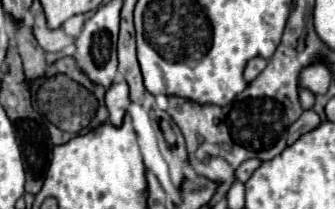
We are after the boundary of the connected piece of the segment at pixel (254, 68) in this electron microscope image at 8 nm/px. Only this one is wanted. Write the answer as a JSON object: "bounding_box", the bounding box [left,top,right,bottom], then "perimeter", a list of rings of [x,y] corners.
{"bounding_box":[244,58,266,84],"perimeter":[[[254,58],[254,60],[250,60],[250,64],[248,64],[246,70],[244,70],[244,80],[246,80],[246,84],[252,82],[252,80],[264,70],[264,66],[266,66],[266,60],[264,60],[264,58]]]}

